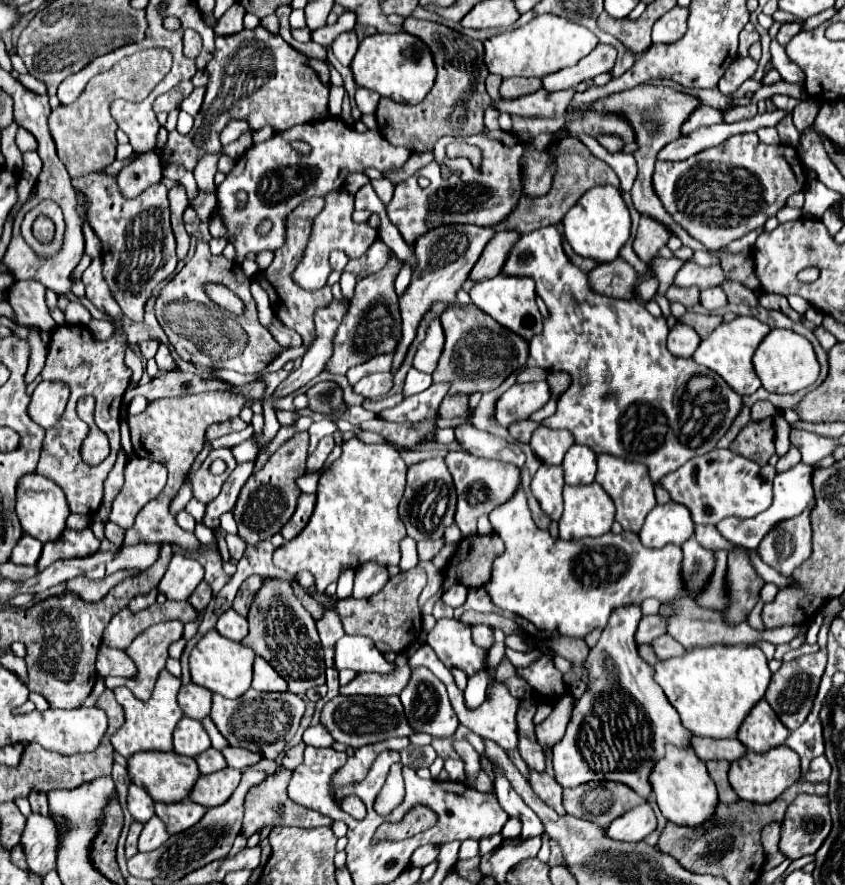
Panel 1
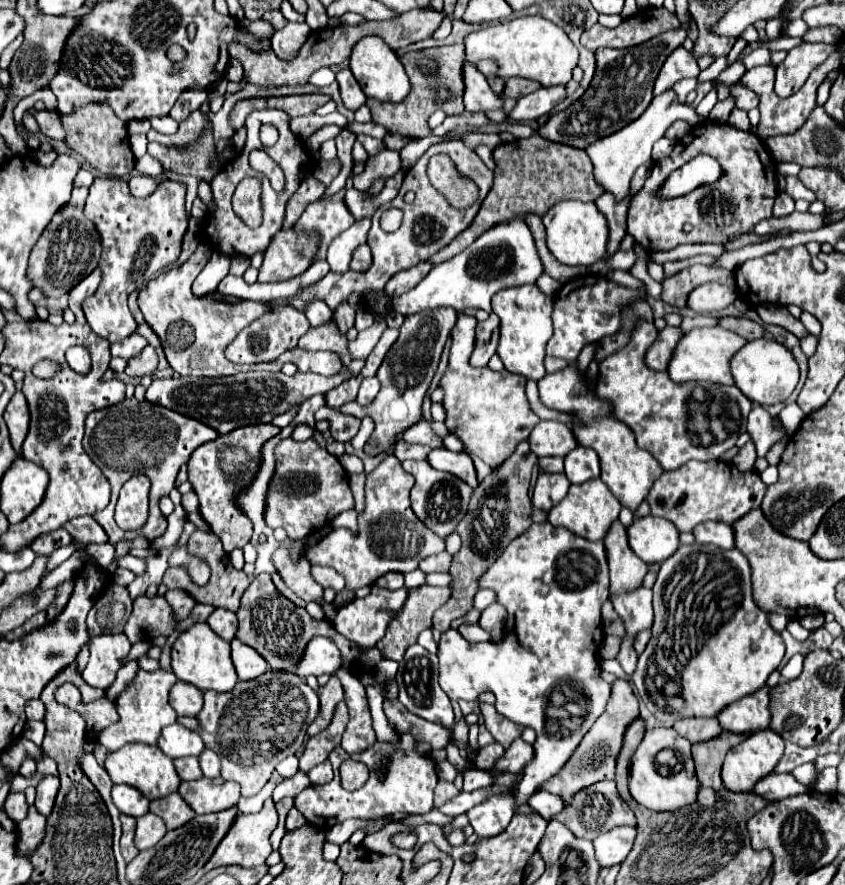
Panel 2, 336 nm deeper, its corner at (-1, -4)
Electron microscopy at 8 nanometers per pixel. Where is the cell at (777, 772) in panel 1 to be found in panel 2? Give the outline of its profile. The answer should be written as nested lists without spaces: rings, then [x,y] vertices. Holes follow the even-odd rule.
[[[769,727],[755,731],[743,743],[733,747],[723,763],[721,779],[729,791],[751,791],[751,787],[773,771],[783,757],[785,743]]]

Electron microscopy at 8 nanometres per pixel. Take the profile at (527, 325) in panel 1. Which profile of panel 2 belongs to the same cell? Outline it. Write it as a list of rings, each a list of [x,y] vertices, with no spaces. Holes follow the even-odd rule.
[[[535,283],[509,287],[493,295],[493,313],[501,319],[501,339],[497,353],[509,373],[519,373],[527,379],[539,381],[545,377],[545,345],[553,335],[551,313],[553,313],[553,299],[539,291]]]

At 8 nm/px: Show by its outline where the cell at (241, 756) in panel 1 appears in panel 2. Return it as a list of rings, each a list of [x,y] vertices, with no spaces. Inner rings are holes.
[[[205,749],[201,755],[199,755],[199,765],[201,765],[201,771],[205,777],[219,777],[219,757],[215,755],[215,751],[209,751]]]

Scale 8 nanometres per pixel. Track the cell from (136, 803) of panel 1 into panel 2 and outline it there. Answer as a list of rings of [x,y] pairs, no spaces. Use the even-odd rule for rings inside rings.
[[[113,785],[111,799],[121,813],[131,817],[141,817],[149,811],[149,799],[129,785]]]

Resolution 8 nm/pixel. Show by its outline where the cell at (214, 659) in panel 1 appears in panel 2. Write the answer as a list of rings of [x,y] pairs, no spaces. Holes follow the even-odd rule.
[[[195,623],[187,631],[183,631],[173,643],[171,669],[179,681],[191,683],[201,691],[213,689],[213,691],[225,693],[225,691],[231,691],[239,681],[229,653],[231,653],[229,643],[223,641],[207,623]]]

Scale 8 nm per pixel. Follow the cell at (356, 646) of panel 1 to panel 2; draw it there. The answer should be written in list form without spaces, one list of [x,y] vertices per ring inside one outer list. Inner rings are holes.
[[[315,637],[311,643],[307,643],[307,651],[303,653],[303,659],[299,659],[297,675],[309,677],[309,675],[333,675],[341,667],[341,655],[339,649],[331,639]]]

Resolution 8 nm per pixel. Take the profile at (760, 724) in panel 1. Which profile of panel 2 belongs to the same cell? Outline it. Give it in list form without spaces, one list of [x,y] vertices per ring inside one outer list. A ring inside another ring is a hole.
[[[761,687],[755,695],[747,695],[717,715],[723,729],[733,733],[753,733],[769,727],[769,687]]]

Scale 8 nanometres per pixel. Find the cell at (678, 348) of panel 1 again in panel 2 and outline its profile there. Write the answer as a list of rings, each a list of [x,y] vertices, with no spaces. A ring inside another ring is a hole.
[[[665,327],[663,331],[659,331],[655,343],[649,347],[649,351],[645,355],[647,367],[651,367],[655,371],[665,371],[669,365],[669,359],[673,355],[673,349],[681,337],[683,337],[683,331],[679,327]]]

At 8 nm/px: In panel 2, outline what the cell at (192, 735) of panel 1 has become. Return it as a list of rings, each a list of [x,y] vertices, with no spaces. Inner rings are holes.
[[[173,723],[161,731],[161,735],[157,739],[157,747],[171,759],[189,757],[189,755],[197,757],[205,749],[203,739],[195,731],[183,727],[179,723]]]

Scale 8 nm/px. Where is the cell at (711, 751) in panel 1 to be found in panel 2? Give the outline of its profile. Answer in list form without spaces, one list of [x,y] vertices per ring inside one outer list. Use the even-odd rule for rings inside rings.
[[[679,719],[673,727],[681,737],[689,739],[691,743],[713,739],[721,731],[717,719]]]

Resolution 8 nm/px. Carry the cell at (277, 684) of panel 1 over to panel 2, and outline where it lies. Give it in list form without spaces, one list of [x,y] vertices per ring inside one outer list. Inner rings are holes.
[[[239,639],[231,641],[231,659],[241,681],[255,679],[267,671],[267,661],[253,647],[239,643]]]

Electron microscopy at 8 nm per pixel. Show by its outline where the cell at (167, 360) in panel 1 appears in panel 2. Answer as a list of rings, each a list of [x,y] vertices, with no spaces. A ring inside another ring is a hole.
[[[147,345],[139,355],[131,357],[127,361],[125,373],[131,379],[139,379],[143,375],[151,375],[155,369],[157,369],[157,353],[155,353],[155,349],[151,345]]]

